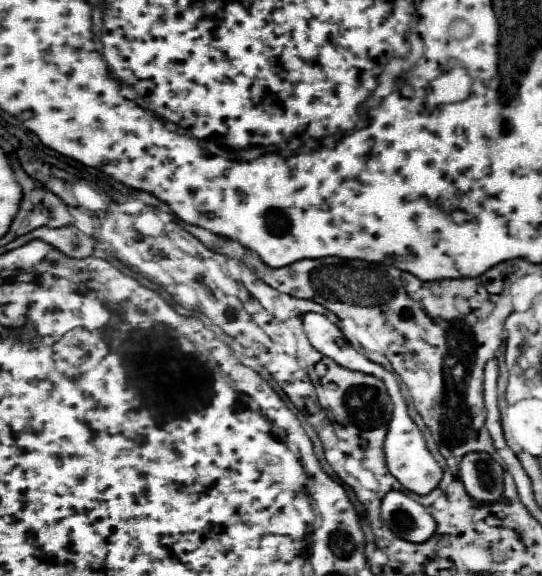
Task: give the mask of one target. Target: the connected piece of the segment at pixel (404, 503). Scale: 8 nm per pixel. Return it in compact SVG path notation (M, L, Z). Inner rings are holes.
M400 490L382 498L382 520L398 538L408 542L426 542L436 532L436 520L430 512Z

